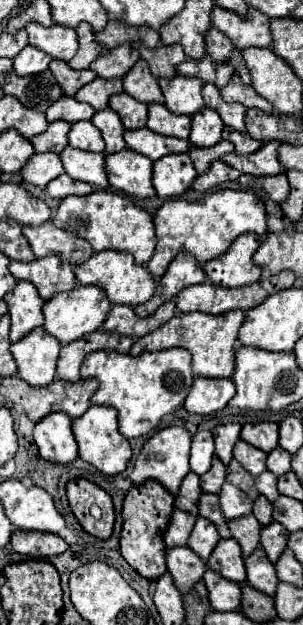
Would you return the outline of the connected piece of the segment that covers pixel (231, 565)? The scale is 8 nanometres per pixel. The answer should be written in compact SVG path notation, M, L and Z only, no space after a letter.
M233 538L219 540L211 558L207 560L207 566L231 582L237 582L237 584L245 582L243 554L241 554L239 544Z

